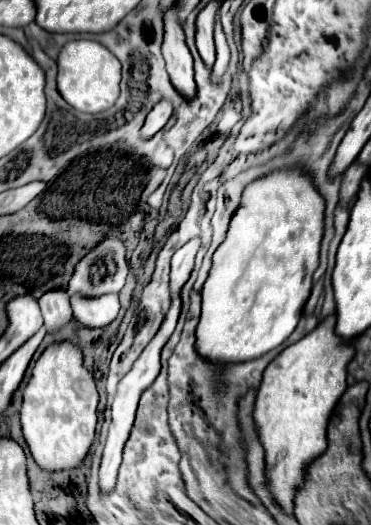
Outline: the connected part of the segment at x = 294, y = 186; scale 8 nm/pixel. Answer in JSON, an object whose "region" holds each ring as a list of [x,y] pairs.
{"region":[[[293,166],[293,168],[279,168],[279,170],[273,170],[257,180],[253,180],[251,184],[245,186],[247,190],[247,202],[245,206],[239,204],[237,212],[233,214],[231,218],[231,224],[229,224],[229,230],[227,230],[227,236],[225,240],[217,246],[217,250],[213,252],[213,262],[211,262],[211,270],[209,270],[209,276],[201,288],[201,320],[197,324],[197,330],[195,330],[195,336],[197,336],[197,342],[195,342],[195,350],[197,354],[209,362],[215,362],[215,358],[225,358],[225,360],[253,360],[253,358],[259,358],[263,354],[267,354],[269,350],[281,346],[289,336],[291,332],[295,330],[301,314],[303,314],[303,308],[305,308],[305,302],[311,294],[311,278],[313,278],[313,272],[317,270],[319,266],[319,248],[321,248],[321,240],[323,240],[323,232],[325,232],[325,198],[317,192],[313,180],[311,180],[311,174],[307,170],[303,170],[301,166]]]}

